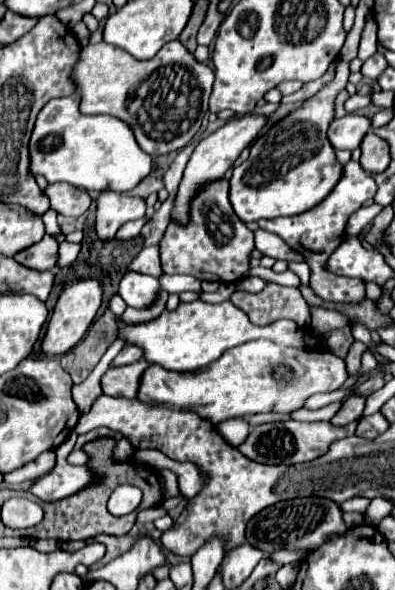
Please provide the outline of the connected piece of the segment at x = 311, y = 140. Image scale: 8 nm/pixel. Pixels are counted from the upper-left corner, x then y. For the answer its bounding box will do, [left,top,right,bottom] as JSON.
[230,61,348,223]

